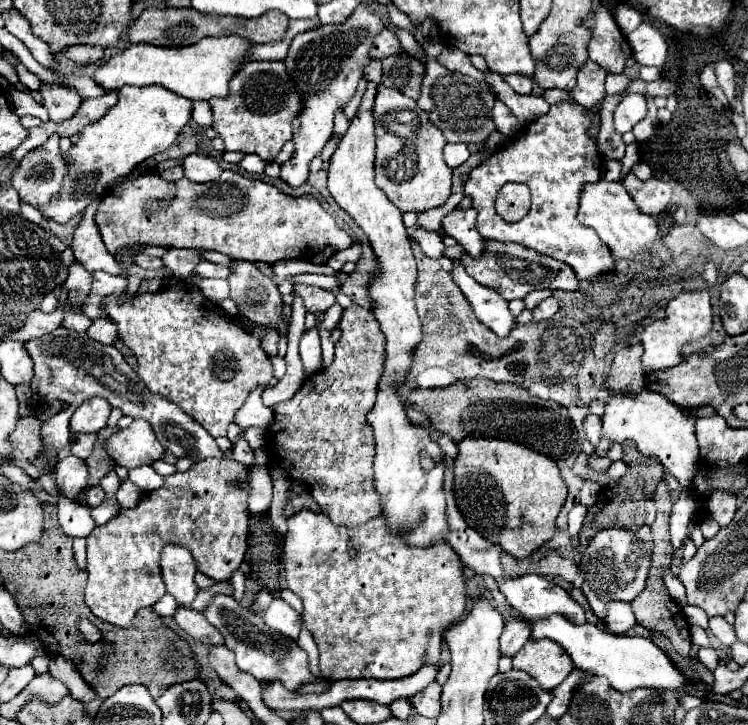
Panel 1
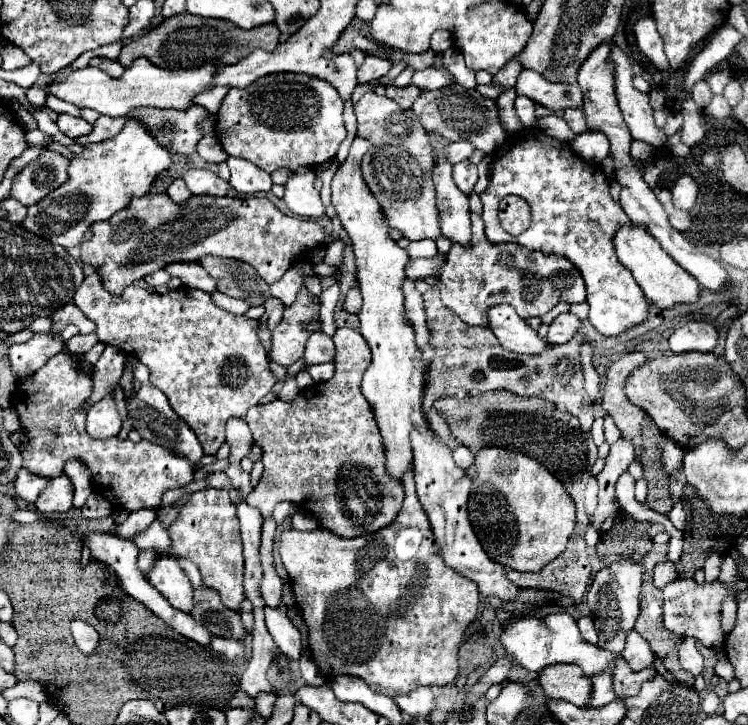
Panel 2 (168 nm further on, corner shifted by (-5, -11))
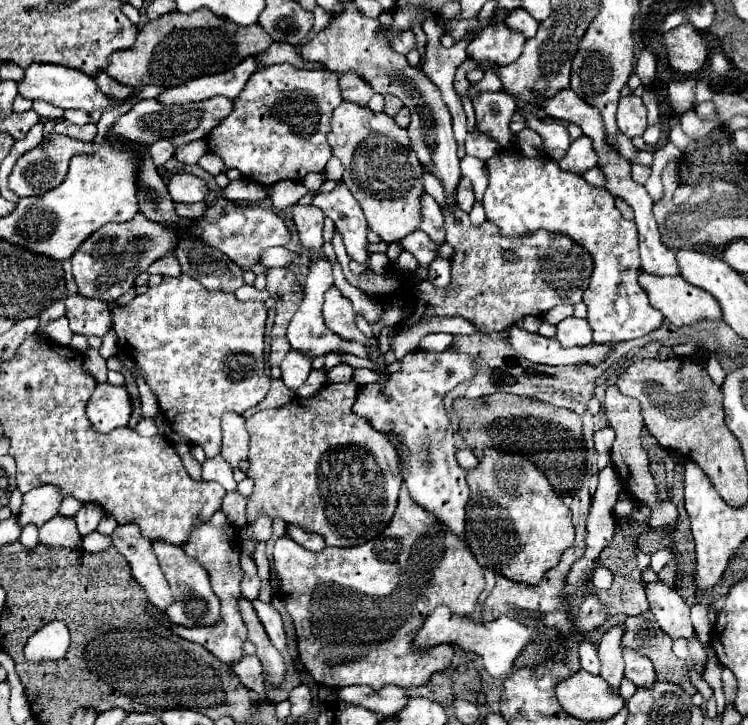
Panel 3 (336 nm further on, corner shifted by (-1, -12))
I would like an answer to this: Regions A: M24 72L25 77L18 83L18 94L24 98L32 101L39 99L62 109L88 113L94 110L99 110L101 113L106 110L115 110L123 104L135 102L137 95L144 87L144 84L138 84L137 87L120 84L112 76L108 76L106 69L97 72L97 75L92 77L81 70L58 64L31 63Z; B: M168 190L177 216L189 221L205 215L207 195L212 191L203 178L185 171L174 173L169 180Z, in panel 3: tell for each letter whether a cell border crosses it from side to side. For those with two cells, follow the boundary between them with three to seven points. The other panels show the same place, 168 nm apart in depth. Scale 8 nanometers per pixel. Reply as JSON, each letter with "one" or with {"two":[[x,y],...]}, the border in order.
{"A":{"two":[[94,77],[96,84],[107,95],[116,100],[120,100],[128,95],[132,87]]},"B":{"two":[[205,202],[189,202],[174,203]]}}

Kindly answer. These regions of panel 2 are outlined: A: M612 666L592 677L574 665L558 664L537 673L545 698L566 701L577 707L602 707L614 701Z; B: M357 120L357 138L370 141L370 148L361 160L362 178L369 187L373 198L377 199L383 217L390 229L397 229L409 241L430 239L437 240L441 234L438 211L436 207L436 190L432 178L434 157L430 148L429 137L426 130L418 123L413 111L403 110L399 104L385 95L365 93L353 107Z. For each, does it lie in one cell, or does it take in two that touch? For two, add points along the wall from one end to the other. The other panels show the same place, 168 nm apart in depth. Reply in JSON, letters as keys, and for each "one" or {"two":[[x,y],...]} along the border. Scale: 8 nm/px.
{"A":{"two":[[592,677],[592,691],[587,703],[588,705]]},"B":"one"}

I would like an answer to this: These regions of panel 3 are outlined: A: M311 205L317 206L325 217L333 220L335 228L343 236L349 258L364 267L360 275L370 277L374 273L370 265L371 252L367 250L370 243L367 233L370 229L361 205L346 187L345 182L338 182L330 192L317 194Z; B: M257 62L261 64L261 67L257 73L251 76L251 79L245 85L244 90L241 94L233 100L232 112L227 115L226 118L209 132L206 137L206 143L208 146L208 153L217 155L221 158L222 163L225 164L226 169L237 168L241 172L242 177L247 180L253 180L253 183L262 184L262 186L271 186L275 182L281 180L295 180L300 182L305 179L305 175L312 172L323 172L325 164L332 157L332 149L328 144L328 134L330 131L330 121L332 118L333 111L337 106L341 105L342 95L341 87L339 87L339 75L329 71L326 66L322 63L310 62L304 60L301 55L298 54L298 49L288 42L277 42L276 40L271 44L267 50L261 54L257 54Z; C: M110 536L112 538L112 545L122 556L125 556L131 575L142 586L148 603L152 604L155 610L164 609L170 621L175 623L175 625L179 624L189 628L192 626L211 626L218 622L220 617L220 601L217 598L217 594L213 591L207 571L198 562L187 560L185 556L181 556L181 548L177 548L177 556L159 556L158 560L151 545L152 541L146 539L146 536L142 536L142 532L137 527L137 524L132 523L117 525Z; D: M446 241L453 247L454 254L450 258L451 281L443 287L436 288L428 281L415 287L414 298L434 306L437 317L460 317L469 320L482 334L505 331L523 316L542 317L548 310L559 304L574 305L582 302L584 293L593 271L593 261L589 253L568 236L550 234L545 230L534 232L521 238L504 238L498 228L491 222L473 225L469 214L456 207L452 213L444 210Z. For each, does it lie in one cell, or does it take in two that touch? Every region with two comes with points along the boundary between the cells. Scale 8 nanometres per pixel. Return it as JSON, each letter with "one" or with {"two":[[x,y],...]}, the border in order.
{"A":"one","B":{"two":[[262,67],[274,63],[289,62],[301,69],[326,69]]},"C":{"two":[[159,560],[158,564],[168,582],[169,591],[173,599],[173,602],[164,609]]},"D":"one"}

